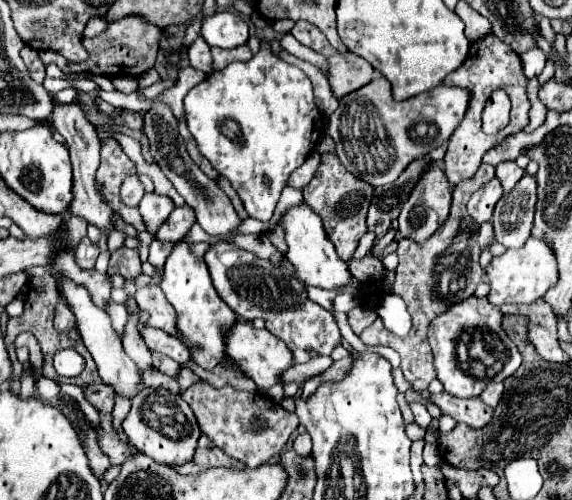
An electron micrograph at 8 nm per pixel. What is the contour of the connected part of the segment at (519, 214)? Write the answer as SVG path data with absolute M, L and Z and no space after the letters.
M523 175L523 179L509 193L503 193L499 203L495 205L491 223L495 229L495 237L501 245L515 249L525 245L533 227L533 213L537 201L535 189L535 177Z

